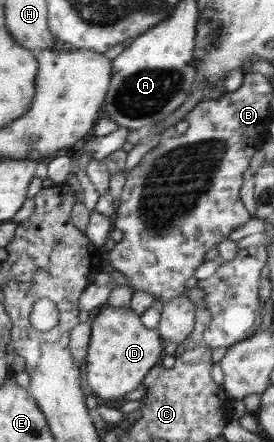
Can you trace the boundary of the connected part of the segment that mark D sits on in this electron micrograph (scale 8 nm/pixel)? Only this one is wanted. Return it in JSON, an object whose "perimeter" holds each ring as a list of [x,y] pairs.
{"perimeter":[[[103,305],[93,318],[93,340],[86,358],[88,384],[93,394],[117,404],[125,394],[139,388],[149,372],[157,367],[157,361],[165,354],[165,341],[156,330],[145,328],[137,313],[127,306]]]}

